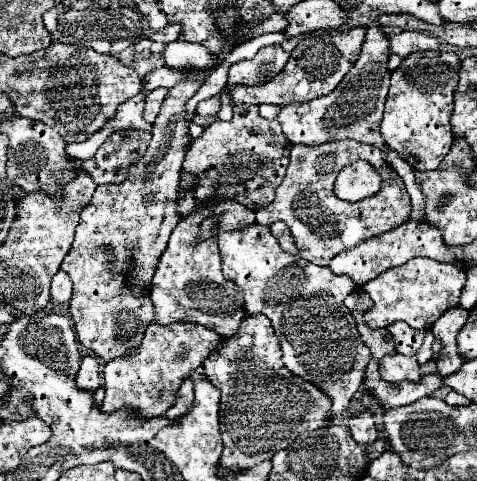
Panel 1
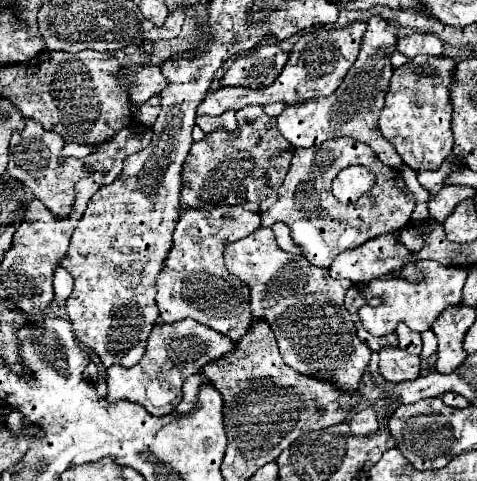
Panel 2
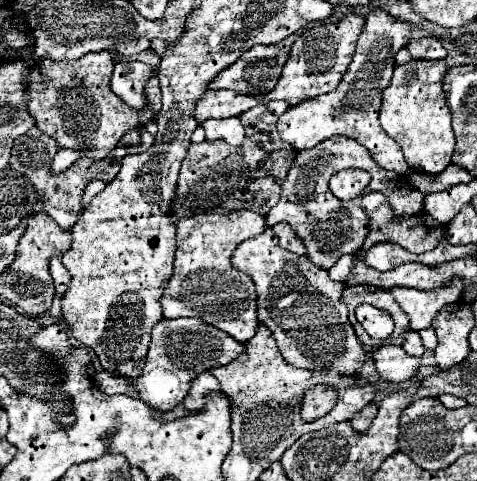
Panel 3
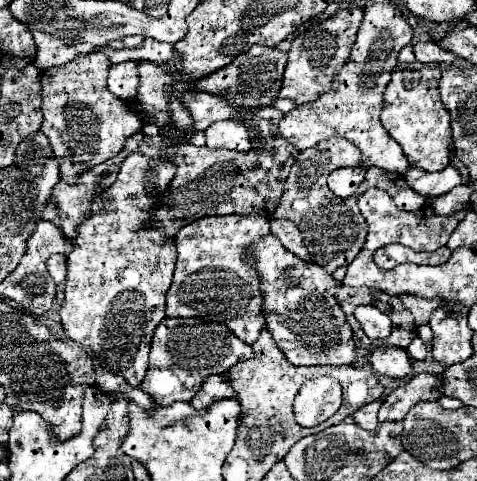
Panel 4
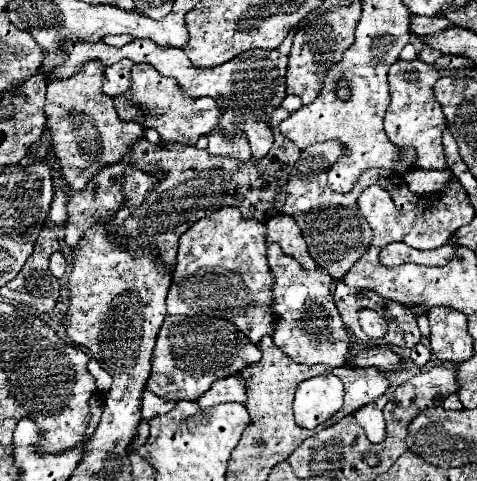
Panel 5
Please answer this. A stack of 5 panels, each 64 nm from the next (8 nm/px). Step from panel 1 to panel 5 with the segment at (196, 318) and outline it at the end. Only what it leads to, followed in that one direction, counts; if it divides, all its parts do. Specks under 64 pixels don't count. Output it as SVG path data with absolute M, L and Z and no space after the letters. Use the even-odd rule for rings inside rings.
M234 206L220 208L218 212L200 218L194 222L180 238L178 248L178 264L174 268L172 286L168 290L168 314L184 314L184 316L216 316L226 318L238 326L254 344L258 344L264 336L272 336L274 320L272 320L272 272L268 272L266 260L266 226L258 220L244 220L240 210Z

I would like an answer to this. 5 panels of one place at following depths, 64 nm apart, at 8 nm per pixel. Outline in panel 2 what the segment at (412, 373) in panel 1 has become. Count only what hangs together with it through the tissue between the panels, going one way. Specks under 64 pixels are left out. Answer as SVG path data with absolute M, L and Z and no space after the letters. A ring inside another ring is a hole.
M384 346L380 350L378 372L382 374L384 380L394 382L394 384L416 380L420 376L420 356L408 354L402 348Z

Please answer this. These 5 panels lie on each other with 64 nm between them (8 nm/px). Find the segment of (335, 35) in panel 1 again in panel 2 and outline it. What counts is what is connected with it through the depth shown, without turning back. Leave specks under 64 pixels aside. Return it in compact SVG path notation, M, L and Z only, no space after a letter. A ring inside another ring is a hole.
M350 22L344 28L316 28L310 30L306 34L300 36L300 40L294 44L292 52L290 52L290 60L286 62L284 70L280 72L280 76L276 78L276 82L264 90L248 90L248 88L220 88L216 92L210 92L202 104L198 106L198 114L210 114L210 116L222 116L222 112L226 110L240 110L244 106L266 106L270 102L284 102L284 104L298 104L298 102L306 102L310 98L318 98L318 96L328 96L332 94L340 82L344 80L346 72L350 70L350 66L354 64L358 50L360 50L360 40L366 32L366 24L364 22Z

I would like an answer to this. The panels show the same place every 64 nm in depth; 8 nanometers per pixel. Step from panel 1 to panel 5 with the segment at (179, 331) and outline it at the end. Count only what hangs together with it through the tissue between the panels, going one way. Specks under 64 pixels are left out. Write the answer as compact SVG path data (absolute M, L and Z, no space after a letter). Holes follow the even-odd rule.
M166 316L156 348L152 354L152 372L146 384L146 390L154 392L164 400L198 400L216 380L238 374L254 362L260 362L260 348L248 340L234 324L224 318L208 318L208 316Z

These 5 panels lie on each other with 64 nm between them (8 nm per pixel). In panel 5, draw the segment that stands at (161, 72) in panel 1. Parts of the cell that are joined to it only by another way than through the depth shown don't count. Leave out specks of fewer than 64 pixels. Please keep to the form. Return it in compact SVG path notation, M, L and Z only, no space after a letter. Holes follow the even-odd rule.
M120 60L108 68L104 68L104 82L102 82L102 92L106 96L120 96L128 90L130 84L130 70L134 62L132 60Z

